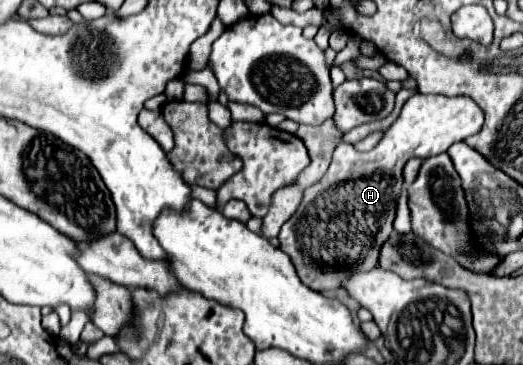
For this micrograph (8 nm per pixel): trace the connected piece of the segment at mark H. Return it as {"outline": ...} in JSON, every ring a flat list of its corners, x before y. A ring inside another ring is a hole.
{"outline":[[425,96,409,98,399,118,387,128,379,144,369,152,359,152,353,144,339,144,333,152,327,174,317,186,303,190,303,200,294,215,281,227,279,248,291,256,301,282,315,292,343,288,343,282,355,272,373,270,379,262,383,244,393,232,397,200,403,188,403,168,411,158,431,158,465,136,479,132,483,112,473,100],[299,222,299,232,296,224]]}

